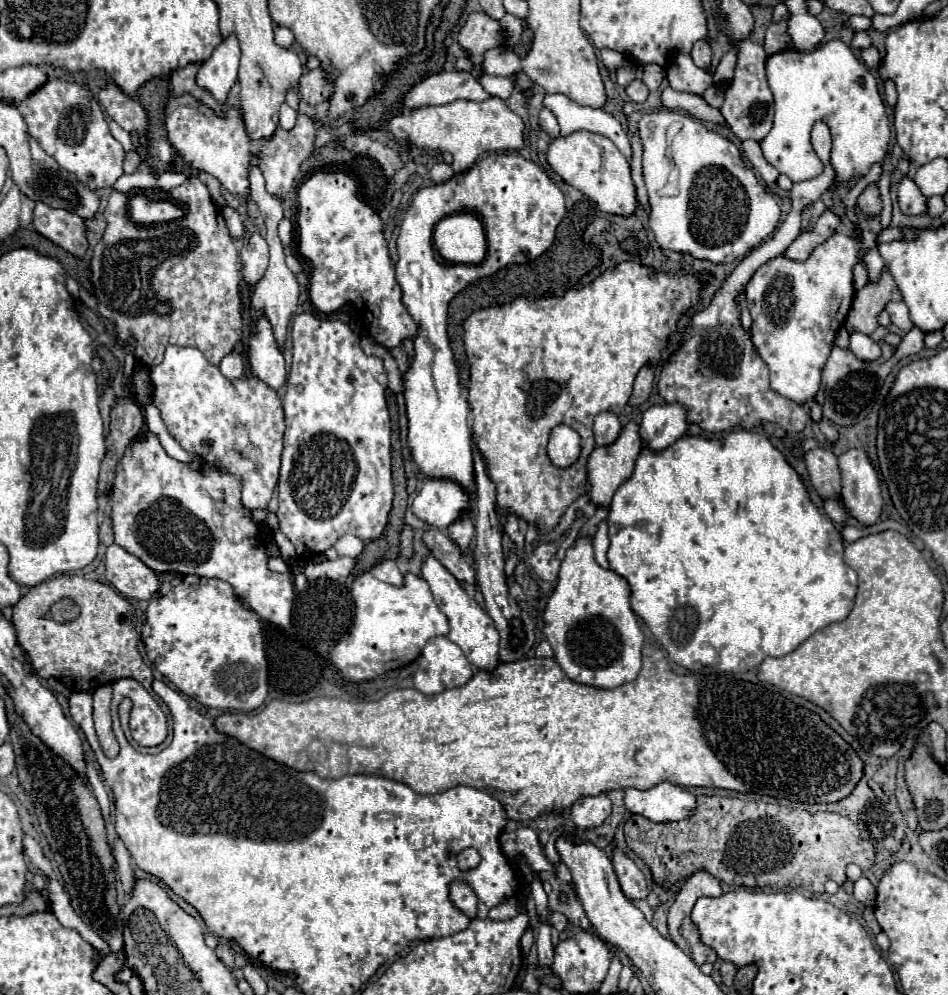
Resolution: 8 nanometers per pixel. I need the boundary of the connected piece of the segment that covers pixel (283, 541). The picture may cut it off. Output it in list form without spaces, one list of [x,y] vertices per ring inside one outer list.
[[[274,532],[274,540],[280,544],[280,552],[282,552],[282,558],[284,560],[292,560],[292,558],[296,558],[296,548],[294,548],[294,544],[282,534],[282,532]]]

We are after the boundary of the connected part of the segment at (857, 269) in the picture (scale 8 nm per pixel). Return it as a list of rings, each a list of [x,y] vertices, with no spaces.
[[[862,248],[859,250],[858,262],[854,266],[853,281],[855,290],[862,289],[868,283],[868,273],[866,272],[866,269],[861,262],[862,258],[864,258],[865,253],[866,250],[863,250]]]

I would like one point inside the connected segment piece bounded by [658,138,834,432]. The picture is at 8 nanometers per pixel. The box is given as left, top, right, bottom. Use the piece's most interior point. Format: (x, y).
(716, 375)

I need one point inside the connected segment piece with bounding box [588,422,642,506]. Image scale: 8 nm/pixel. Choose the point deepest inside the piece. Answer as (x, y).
(609, 467)

